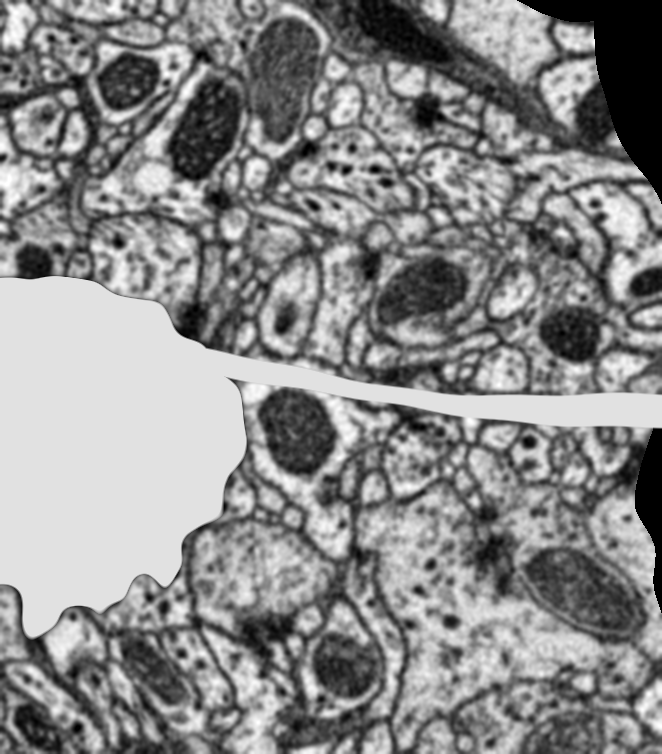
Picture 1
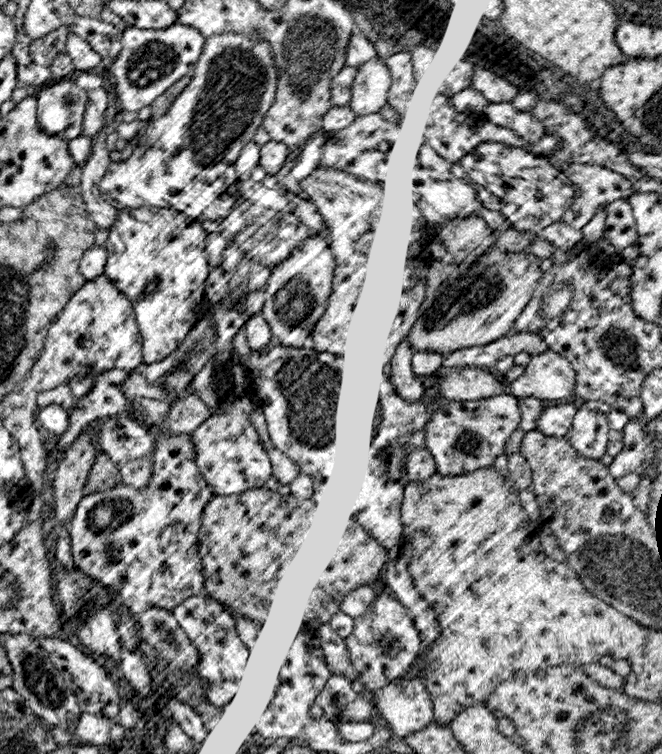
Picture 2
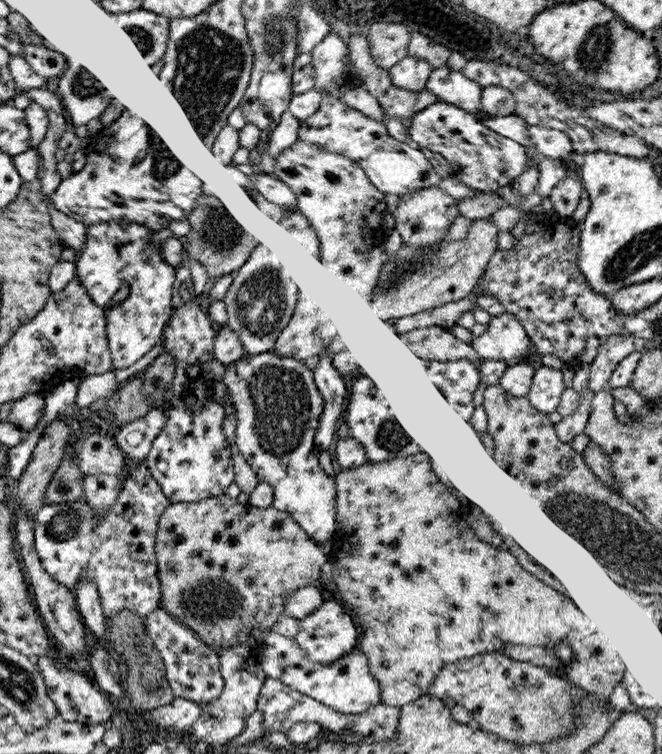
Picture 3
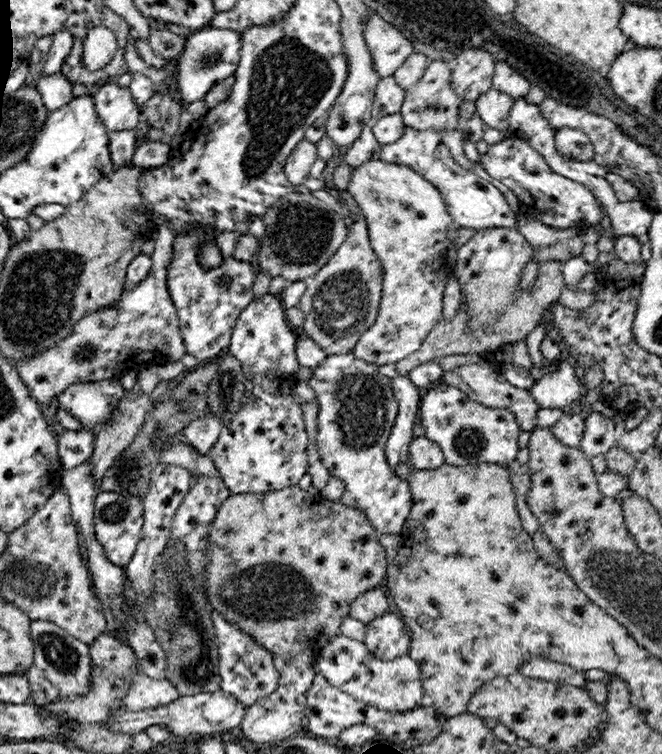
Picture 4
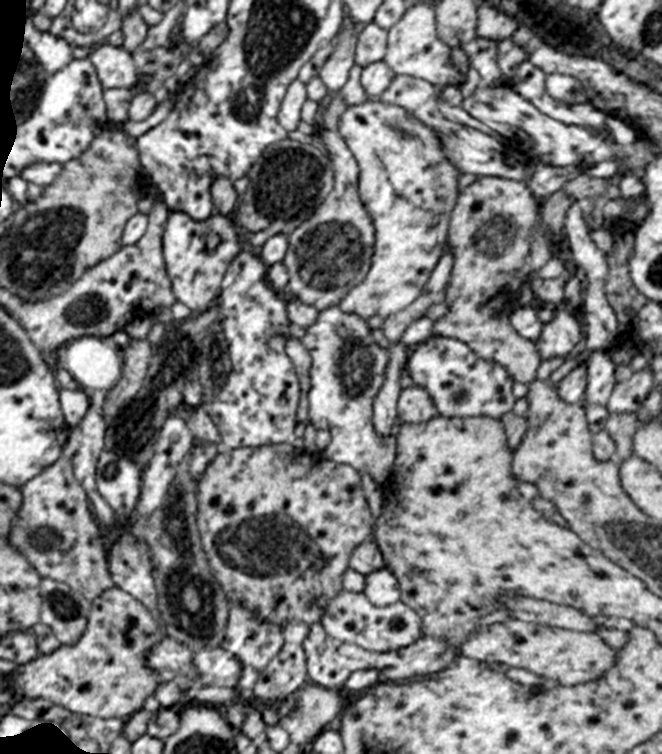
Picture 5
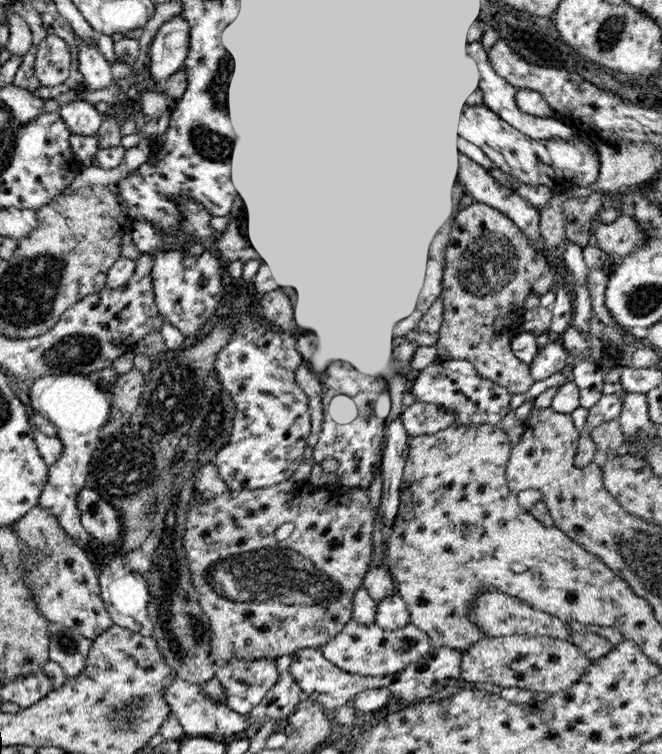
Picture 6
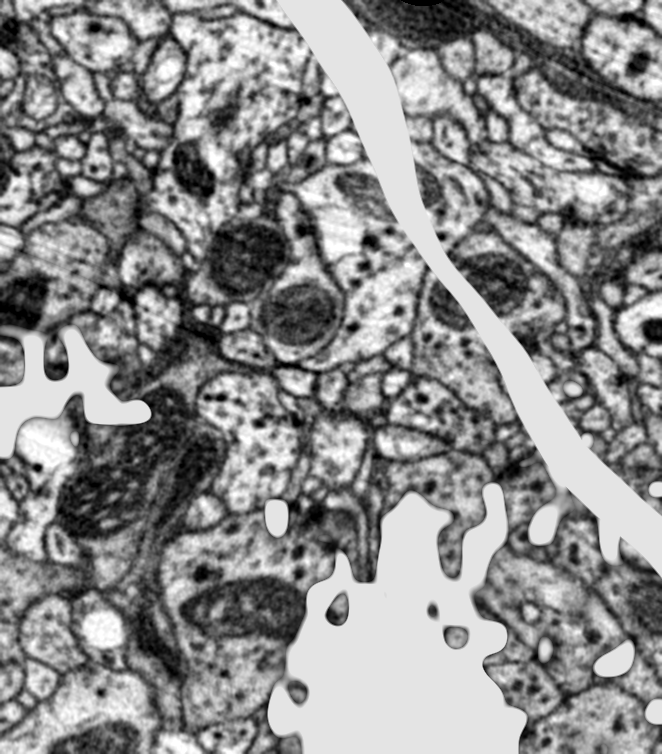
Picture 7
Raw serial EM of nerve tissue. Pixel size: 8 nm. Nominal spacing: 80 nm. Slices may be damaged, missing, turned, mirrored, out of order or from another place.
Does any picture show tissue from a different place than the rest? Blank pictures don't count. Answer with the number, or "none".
none

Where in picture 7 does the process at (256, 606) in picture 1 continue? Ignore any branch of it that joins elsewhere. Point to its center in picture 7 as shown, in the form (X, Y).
(252, 631)

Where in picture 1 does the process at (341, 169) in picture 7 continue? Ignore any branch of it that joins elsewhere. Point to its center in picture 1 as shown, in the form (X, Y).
(347, 272)

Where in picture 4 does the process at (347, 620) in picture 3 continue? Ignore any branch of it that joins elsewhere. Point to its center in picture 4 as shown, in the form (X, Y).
(386, 638)

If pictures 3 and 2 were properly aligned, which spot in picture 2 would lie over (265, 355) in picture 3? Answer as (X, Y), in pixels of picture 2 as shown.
(300, 348)

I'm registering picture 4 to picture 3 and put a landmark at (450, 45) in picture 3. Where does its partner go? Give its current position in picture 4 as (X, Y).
(531, 83)

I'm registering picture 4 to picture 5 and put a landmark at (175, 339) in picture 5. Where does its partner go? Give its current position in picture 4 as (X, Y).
(182, 383)

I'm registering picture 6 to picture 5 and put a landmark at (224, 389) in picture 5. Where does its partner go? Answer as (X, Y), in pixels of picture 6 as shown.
(224, 429)

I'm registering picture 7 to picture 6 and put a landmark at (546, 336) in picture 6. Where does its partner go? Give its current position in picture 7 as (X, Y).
(558, 357)

